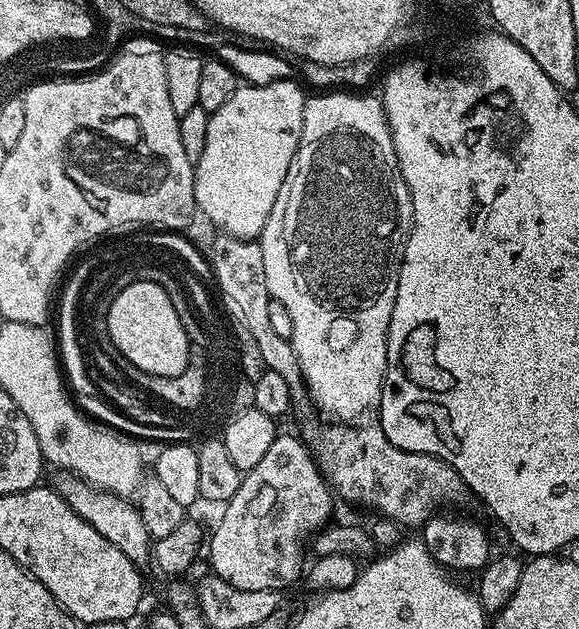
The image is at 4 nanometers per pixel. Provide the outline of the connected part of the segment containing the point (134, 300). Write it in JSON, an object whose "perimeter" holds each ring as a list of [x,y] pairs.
{"perimeter":[[[150,280],[136,281],[120,291],[108,309],[108,332],[116,348],[128,357],[128,361],[132,361],[132,365],[144,369],[144,373],[156,373],[156,377],[176,377],[184,373],[189,364],[189,335],[168,293]]]}

